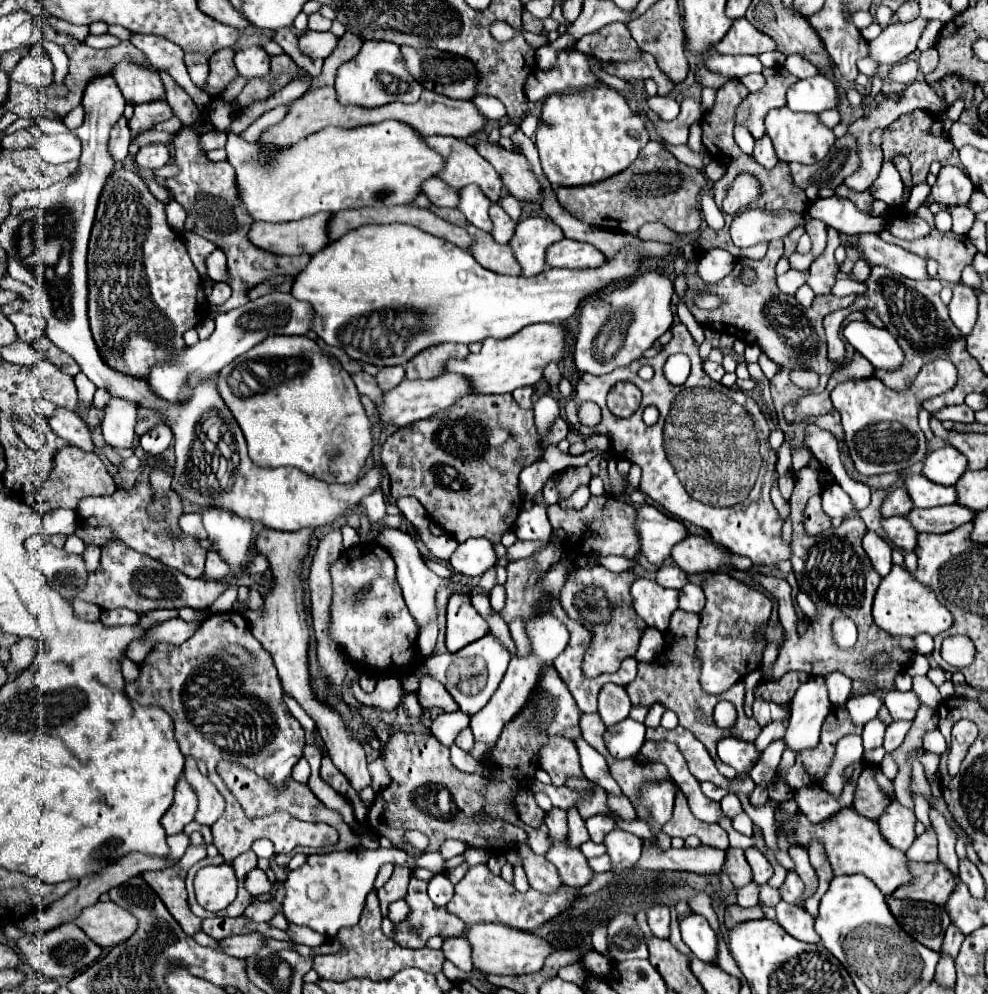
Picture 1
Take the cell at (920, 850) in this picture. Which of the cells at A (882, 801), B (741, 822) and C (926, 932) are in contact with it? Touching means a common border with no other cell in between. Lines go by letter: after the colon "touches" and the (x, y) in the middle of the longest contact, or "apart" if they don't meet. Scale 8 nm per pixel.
A: apart
B: apart
C: apart

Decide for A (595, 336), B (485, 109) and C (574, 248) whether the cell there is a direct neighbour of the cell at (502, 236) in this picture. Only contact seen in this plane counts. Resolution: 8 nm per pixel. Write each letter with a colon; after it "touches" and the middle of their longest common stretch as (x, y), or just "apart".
A: apart
B: apart
C: apart

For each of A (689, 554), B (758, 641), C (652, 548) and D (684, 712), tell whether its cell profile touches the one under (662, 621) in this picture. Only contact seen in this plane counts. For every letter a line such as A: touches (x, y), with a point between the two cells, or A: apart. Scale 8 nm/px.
A: apart
B: apart
C: apart
D: touches (669, 619)

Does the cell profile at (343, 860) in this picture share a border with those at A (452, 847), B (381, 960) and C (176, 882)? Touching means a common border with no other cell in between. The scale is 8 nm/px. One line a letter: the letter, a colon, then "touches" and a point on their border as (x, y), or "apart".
A: touches (441, 855)
B: touches (359, 916)
C: apart

